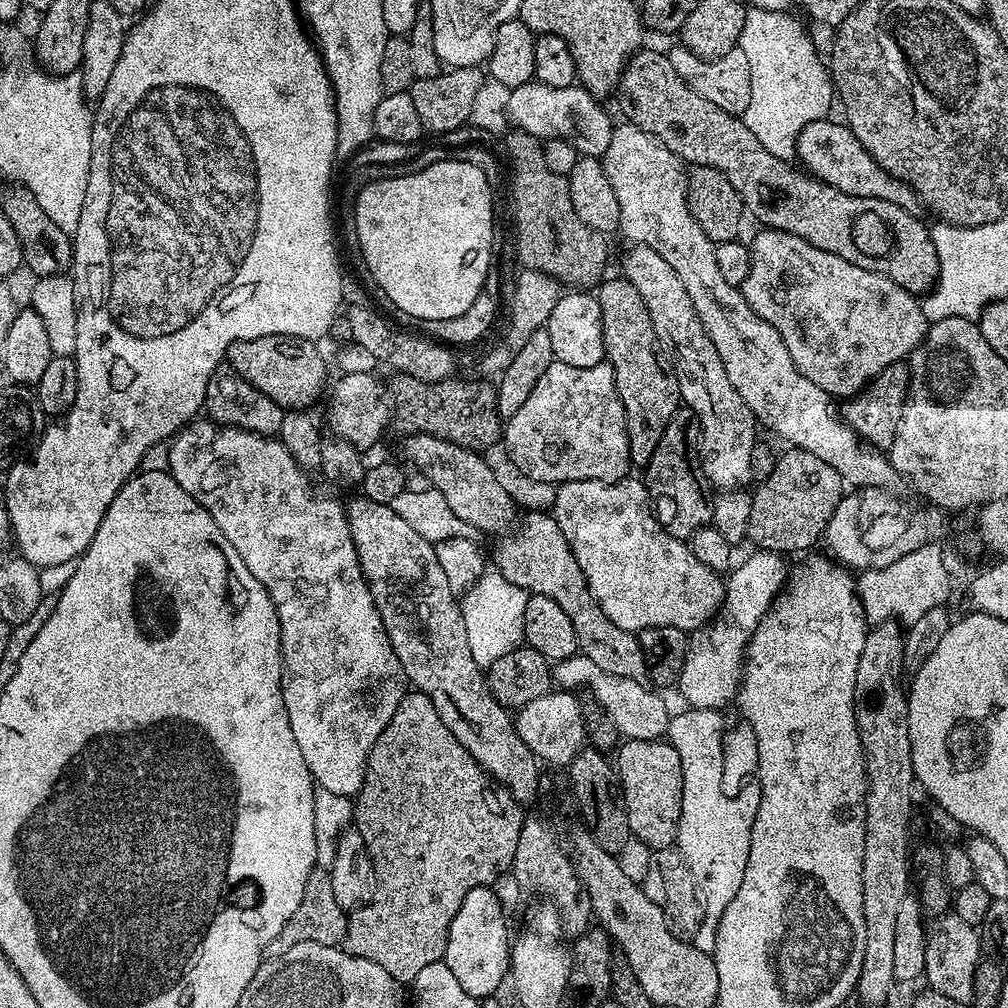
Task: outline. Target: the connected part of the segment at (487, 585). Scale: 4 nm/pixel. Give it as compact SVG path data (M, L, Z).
M495 570L485 571L484 575L476 579L476 583L463 593L462 611L466 622L466 639L470 641L470 654L474 654L474 662L489 666L524 644L524 615L528 597L529 593L523 588L514 586L514 582L506 582L506 578L502 578Z

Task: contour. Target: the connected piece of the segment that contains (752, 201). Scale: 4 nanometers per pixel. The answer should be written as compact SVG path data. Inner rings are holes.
M648 46L641 47L639 52L636 52L628 59L628 64L618 81L619 95L624 95L624 112L627 119L634 125L638 126L646 134L650 134L655 140L658 140L662 146L666 146L684 161L688 166L710 166L714 170L718 170L722 174L726 174L726 178L730 178L730 186L734 186L734 190L738 190L738 194L742 198L747 215L752 216L756 220L761 220L761 225L769 228L777 228L780 232L789 232L795 236L801 236L803 240L809 240L814 246L818 246L827 252L838 254L842 258L846 258L846 262L850 262L854 266L862 266L871 272L882 274L886 278L890 278L898 286L902 286L907 292L913 294L924 294L935 285L936 277L940 271L938 266L938 254L934 250L934 242L932 241L932 233L929 225L924 225L917 213L907 212L902 210L902 206L894 206L894 202L886 202L882 198L858 198L846 194L842 190L838 190L834 186L824 184L810 174L805 174L799 167L791 168L793 165L786 160L774 158L774 154L770 154L770 150L766 150L762 146L762 142L758 142L758 138L754 138L754 134L750 131L750 126L746 126L746 122L735 112L727 112L722 110L722 106L714 106L714 102L709 102L706 98L702 98L702 94L695 92L693 88L686 82L682 82L682 78L678 78L678 70L674 70L674 66L670 66L667 55L662 51L655 52L654 49Z

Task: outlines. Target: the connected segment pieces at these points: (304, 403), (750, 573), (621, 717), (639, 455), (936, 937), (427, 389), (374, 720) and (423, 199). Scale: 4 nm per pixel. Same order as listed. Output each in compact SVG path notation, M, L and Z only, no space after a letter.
M263 336L262 338L246 338L245 340L236 340L228 348L226 363L232 367L235 372L242 374L242 378L246 378L246 382L250 382L250 386L254 386L254 390L262 390L262 394L266 394L266 398L274 398L274 402L278 402L278 406L285 410L308 410L313 406L312 403L319 398L320 395L325 395L326 384L324 388L324 379L328 376L328 368L324 365L324 356L320 353L321 345L314 340L303 340L297 336Z
M763 550L753 553L727 573L724 602L710 626L693 631L688 637L686 666L682 666L678 689L684 695L683 703L689 708L724 710L731 700L733 703L737 699L744 679L748 640L764 621L764 615L780 595L790 575L790 568L784 565L785 557L781 553Z
M582 654L555 661L551 671L553 681L561 689L581 690L580 688L585 688L583 691L593 696L602 706L602 710L606 710L606 714L614 718L614 726L618 726L621 737L629 740L658 740L667 733L670 711L668 712L663 698L660 697L663 695L653 690L647 683L622 678L618 674L610 674L602 670L602 666L590 662L590 658Z
M608 278L595 289L594 295L602 310L604 355L607 363L611 364L614 370L618 398L624 407L630 458L633 465L647 466L650 458L654 458L654 449L658 447L658 441L662 439L662 430L666 430L670 418L676 413L676 409L681 407L680 387L676 385L673 369L668 369L664 365L663 358L660 357L661 345L658 343L654 330L654 322L650 322L650 310L646 310L646 302L642 302L642 294L638 294L637 288L623 278L617 278L617 280Z
M955 914L935 917L927 925L927 933L923 975L927 987L933 988L938 994L946 994L946 998L954 998L954 1002L971 1005L974 998L976 967L982 959L981 933L970 922L962 922L962 918Z
M407 374L395 377L392 388L390 384L390 396L394 401L394 412L400 415L400 420L406 427L412 428L413 433L425 432L430 436L437 436L443 440L453 440L458 446L473 450L485 450L499 445L502 440L502 417L496 408L496 390L490 383L484 380L456 380L449 378L439 380L433 384L427 384L425 380L419 380Z
M196 418L185 424L175 436L171 437L167 450L167 471L171 472L174 482L178 482L178 486L182 486L182 490L186 490L186 494L190 494L190 498L198 501L214 518L214 522L218 522L218 530L226 534L230 546L238 550L238 558L246 562L246 570L250 570L250 574L254 574L254 578L262 582L262 586L268 591L268 597L274 602L274 610L278 614L280 623L282 702L286 706L290 730L294 730L294 742L298 742L298 750L302 750L302 758L310 770L313 781L319 787L330 790L330 794L355 797L364 781L364 771L370 750L378 734L382 734L390 718L394 718L394 710L398 710L398 702L402 702L406 691L406 677L398 662L398 654L394 654L390 646L390 638L378 614L378 606L374 606L370 586L358 562L354 538L350 534L350 526L344 513L344 504L341 501L331 500L328 496L319 496L312 489L311 482L308 481L309 473L300 467L300 463L290 454L290 450L286 450L286 446L276 436L260 436L257 432L243 432L240 428L225 428L223 424L217 424L214 420Z
M449 158L447 160L439 160L434 162L430 166L426 166L421 172L405 171L404 176L400 174L394 174L390 178L385 180L372 180L362 189L359 189L355 193L356 196L356 240L360 243L360 256L364 259L364 264L368 267L368 272L372 275L372 280L378 287L384 288L384 292L388 295L388 300L397 308L400 312L405 312L408 316L413 316L416 322L422 320L441 320L442 318L458 318L460 314L466 314L466 310L470 306L474 306L474 300L478 298L480 292L485 291L486 285L484 284L488 280L488 271L492 268L492 188L494 188L493 181L486 178L486 174L477 164L471 164L470 162L458 162L455 158Z

